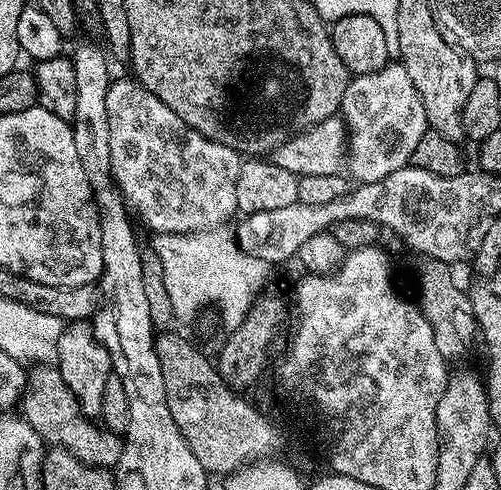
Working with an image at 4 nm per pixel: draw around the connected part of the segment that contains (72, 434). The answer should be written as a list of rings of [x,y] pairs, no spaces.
[[[36,363],[27,370],[24,393],[18,402],[18,409],[24,420],[43,436],[49,446],[65,449],[84,465],[112,471],[122,459],[123,440],[106,427],[98,429],[93,420],[85,417],[55,364]]]

